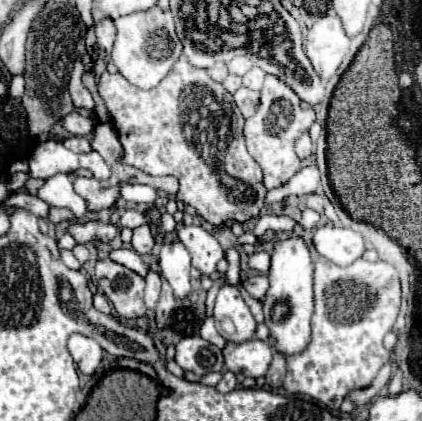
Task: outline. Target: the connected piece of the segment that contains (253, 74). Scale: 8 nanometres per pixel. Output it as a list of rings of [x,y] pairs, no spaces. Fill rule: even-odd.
[[[254,68],[244,76],[244,86],[252,88],[252,90],[260,90],[262,88],[262,80],[264,80],[264,72],[260,68]]]

